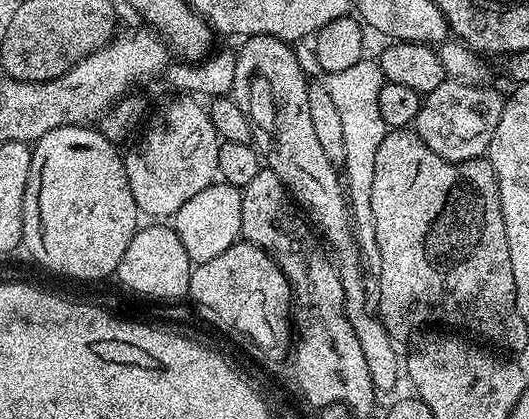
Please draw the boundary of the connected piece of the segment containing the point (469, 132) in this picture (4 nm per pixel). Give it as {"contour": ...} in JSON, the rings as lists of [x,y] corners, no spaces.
{"contour":[[[449,77],[439,89],[422,98],[415,130],[427,149],[452,163],[479,159],[488,152],[505,100],[504,94],[489,86]]]}

